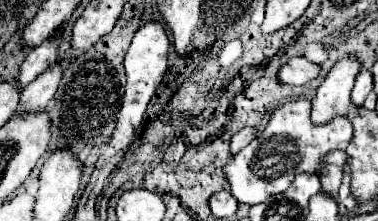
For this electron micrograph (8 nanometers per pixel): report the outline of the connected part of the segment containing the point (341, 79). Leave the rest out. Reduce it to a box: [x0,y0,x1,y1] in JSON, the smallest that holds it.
[311,58,359,124]

